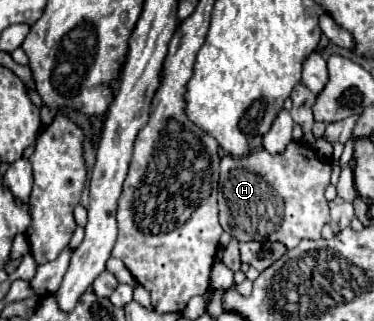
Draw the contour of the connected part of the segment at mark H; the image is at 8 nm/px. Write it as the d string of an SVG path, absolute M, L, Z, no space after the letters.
M288 143L286 151L278 155L270 155L266 149L244 157L224 155L218 181L220 225L238 241L278 241L288 249L302 239L320 239L322 227L330 221L324 199L330 173L332 165L302 143Z

